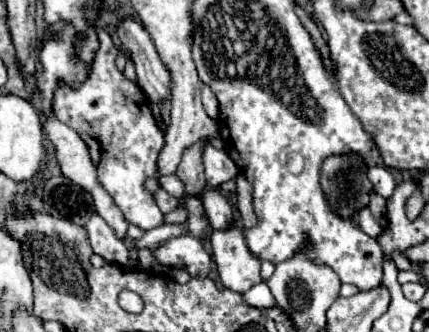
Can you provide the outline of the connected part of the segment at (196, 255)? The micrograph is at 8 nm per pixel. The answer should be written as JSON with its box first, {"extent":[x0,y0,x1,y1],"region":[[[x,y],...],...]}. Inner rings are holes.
{"extent":[153,236,211,278],"region":[[[175,236],[153,250],[159,264],[189,272],[191,278],[207,278],[211,270],[211,256],[205,252],[201,240],[195,236]]]}

